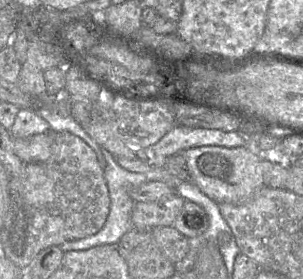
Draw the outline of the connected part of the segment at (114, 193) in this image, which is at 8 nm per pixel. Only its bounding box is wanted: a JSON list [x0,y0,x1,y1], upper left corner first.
[60,146,149,252]

